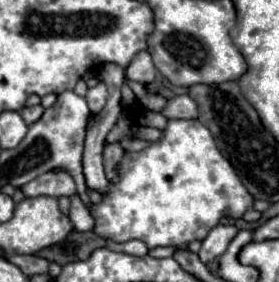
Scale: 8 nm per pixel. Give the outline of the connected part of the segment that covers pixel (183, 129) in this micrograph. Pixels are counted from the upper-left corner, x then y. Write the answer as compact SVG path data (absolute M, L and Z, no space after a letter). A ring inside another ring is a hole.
M171 119L167 123L167 127L163 129L163 137L159 141L153 141L149 147L145 147L143 151L137 151L137 153L125 153L119 167L117 167L117 181L111 183L109 181L109 187L107 187L107 193L101 195L101 201L99 203L91 203L91 217L95 221L95 227L93 231L103 237L103 239L113 239L113 241L129 241L129 239L139 239L143 241L149 249L153 247L167 247L167 245L185 245L185 243L191 243L193 239L197 241L203 241L205 235L223 219L223 215L227 217L233 217L233 219L239 219L247 209L251 209L253 205L253 197L249 195L249 191L245 191L241 179L237 179L237 175L233 175L233 167L229 167L229 161L217 151L217 145L213 141L213 135L209 133L209 129L205 125L201 125L197 119Z

